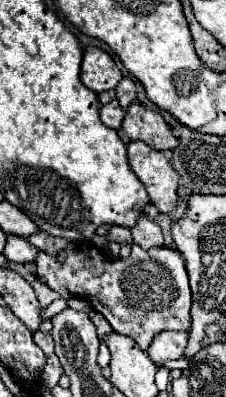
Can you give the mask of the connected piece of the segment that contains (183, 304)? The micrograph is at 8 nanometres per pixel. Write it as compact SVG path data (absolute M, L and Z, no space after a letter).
M84 240L68 248L68 254L62 252L62 256L38 252L34 264L36 274L54 292L62 298L86 298L90 306L110 322L114 332L130 336L142 350L146 350L152 338L162 330L186 332L190 328L190 286L178 250L164 246L144 250L134 244L128 258L110 258L90 240Z

